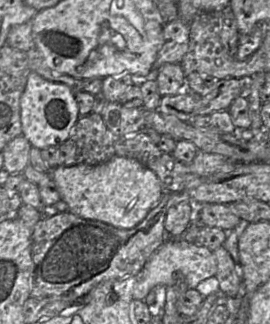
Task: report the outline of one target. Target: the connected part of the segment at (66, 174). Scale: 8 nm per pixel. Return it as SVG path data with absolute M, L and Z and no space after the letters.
M116 156L97 165L61 165L52 169L50 175L69 212L120 229L132 229L138 225L164 193L156 174L129 157Z

